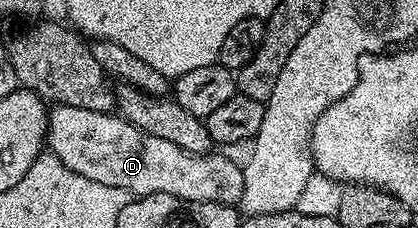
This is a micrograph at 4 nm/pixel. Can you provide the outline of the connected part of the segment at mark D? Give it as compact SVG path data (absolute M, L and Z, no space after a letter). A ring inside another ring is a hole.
M52 106L47 116L45 143L49 151L51 147L52 153L63 162L60 164L66 170L81 177L89 177L89 181L97 181L101 185L113 185L135 197L169 193L185 201L235 205L243 192L243 168L238 162L235 164L233 160L226 159L223 155L215 155L216 153L193 155L173 145L173 141L161 141L161 137L153 137L137 129L118 113Z

